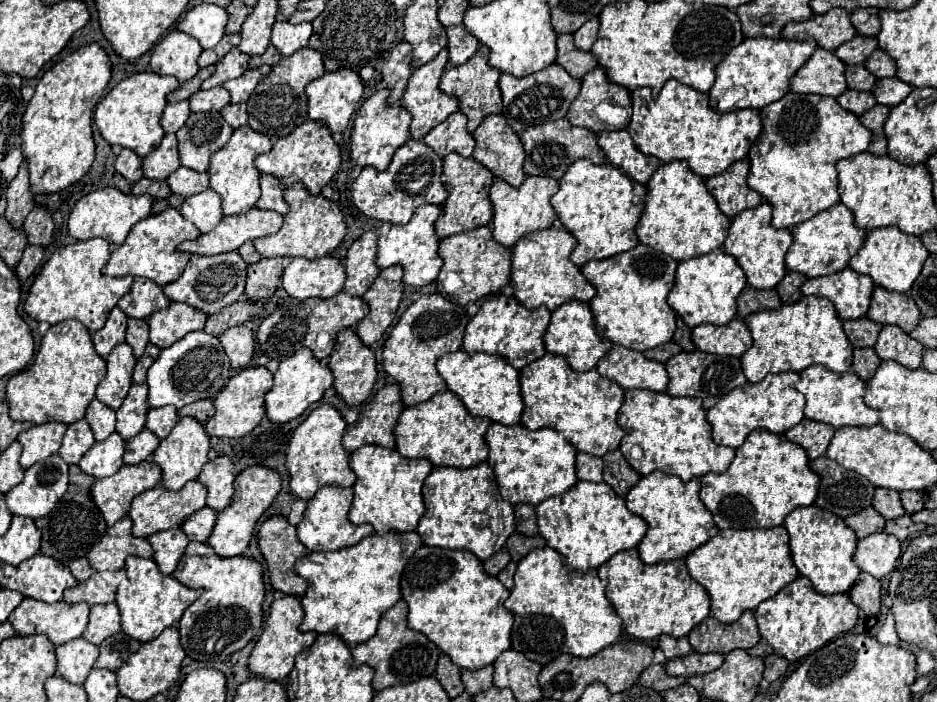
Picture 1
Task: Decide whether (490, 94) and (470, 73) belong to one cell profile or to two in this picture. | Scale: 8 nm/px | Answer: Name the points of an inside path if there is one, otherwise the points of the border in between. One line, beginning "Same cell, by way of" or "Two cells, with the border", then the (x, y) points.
Same cell, by way of (480, 86)

